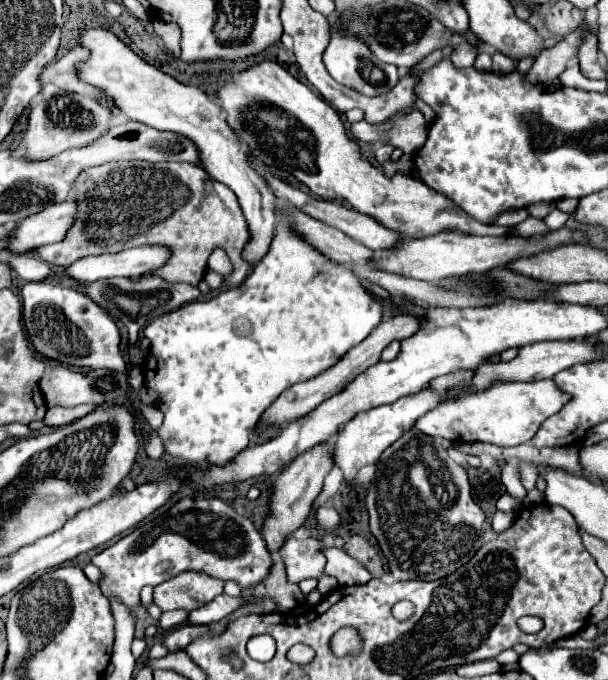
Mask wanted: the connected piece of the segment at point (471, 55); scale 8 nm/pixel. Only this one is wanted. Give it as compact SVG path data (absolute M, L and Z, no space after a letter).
M463 42L461 46L457 46L451 54L451 62L455 68L469 68L475 62L477 52L469 52L469 42Z

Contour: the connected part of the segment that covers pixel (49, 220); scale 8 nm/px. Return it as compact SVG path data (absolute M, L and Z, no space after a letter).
M75 198L51 204L49 208L29 216L17 226L11 238L11 250L25 254L37 250L43 244L59 242L65 238L67 230L75 224L75 218L77 218Z

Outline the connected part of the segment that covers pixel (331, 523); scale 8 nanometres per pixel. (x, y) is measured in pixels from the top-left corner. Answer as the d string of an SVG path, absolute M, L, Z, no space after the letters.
M319 508L317 510L317 524L319 524L319 528L321 530L325 530L325 532L333 532L335 528L337 528L337 524L339 524L339 514L337 514L337 510L335 508Z

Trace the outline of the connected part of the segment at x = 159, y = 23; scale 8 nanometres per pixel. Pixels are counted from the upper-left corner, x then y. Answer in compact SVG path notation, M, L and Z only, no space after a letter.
M156 19L153 21L153 28L155 28L155 34L165 42L165 46L173 52L173 56L181 56L181 48L179 48L179 42L181 42L181 28L175 24L175 22L165 22L163 20Z

